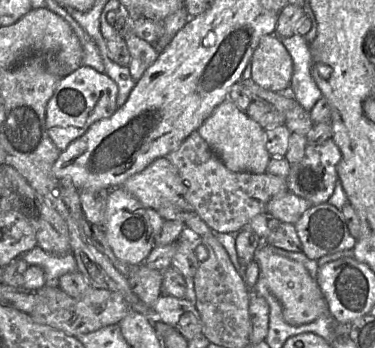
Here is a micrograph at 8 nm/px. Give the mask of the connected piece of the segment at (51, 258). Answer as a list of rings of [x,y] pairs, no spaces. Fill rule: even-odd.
[[[36,245],[19,258],[29,265],[41,267],[45,273],[45,286],[48,287],[59,287],[59,279],[62,275],[78,271],[72,252],[55,255],[47,253],[39,245]]]

